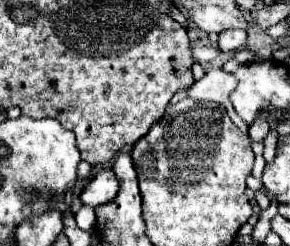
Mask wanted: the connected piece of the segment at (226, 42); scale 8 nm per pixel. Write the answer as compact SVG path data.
M225 30L219 34L219 52L235 54L247 44L247 32L243 30Z

